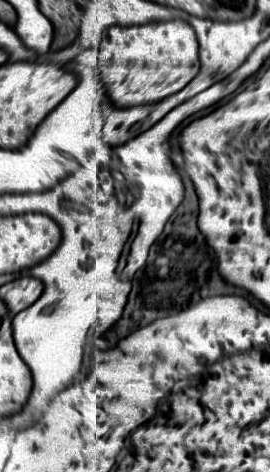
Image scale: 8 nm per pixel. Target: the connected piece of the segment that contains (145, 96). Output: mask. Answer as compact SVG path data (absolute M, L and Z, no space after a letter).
M184 20L150 22L142 26L110 26L102 32L98 76L106 86L108 98L118 108L158 102L180 92L200 69L198 40L192 26Z

